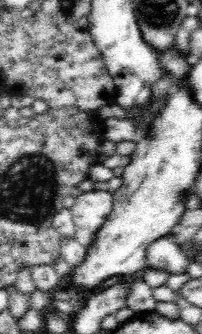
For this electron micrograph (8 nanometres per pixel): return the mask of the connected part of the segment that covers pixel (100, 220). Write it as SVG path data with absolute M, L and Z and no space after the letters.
M103 190L82 192L70 208L75 224L75 239L83 246L89 246L96 231L105 223L113 209L113 194Z

